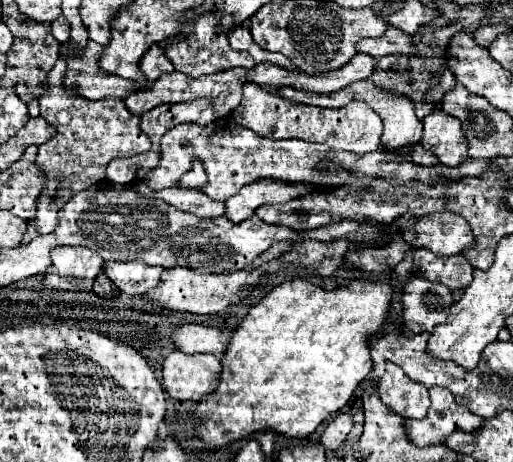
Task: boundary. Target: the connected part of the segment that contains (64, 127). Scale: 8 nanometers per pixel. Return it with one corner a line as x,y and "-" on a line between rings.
59,58
55,68
49,72
49,88
39,100
41,116
55,126
53,140
39,146
37,168
47,178
39,198
37,214
27,222
21,244
29,244
33,236
53,232
57,226
57,212
81,190
105,180
105,168
115,158
129,158
149,150
149,138
139,128
139,116
131,114
121,98
101,98
97,102
69,96
61,88
61,76
65,76
65,58

